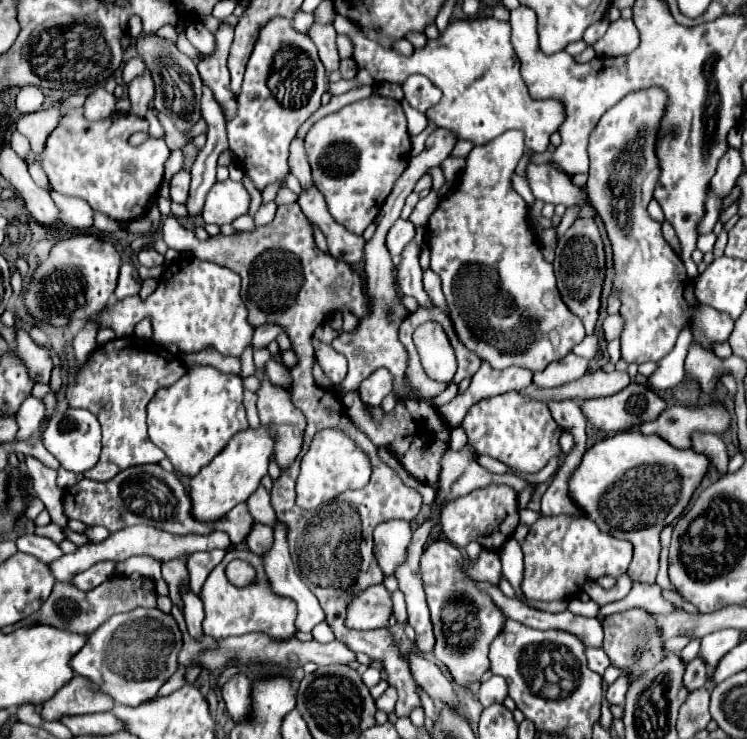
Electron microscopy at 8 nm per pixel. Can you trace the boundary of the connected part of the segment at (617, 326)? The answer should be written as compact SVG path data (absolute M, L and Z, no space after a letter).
M619 314L615 316L607 316L603 320L603 334L605 334L605 342L610 342L615 338L619 338L623 330L623 320Z

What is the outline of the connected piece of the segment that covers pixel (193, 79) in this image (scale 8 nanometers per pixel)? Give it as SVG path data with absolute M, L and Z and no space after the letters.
M145 34L135 44L139 56L145 60L147 70L151 72L151 78L155 80L155 108L161 112L167 112L177 128L189 130L199 120L199 100L203 96L203 82L199 78L195 60L185 56L175 42L169 42L165 38L159 38L157 34Z

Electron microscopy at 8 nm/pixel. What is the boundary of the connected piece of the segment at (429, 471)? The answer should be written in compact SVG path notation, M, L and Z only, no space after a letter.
M419 308L417 312L409 314L409 316L403 320L401 328L399 328L399 338L401 338L401 342L405 344L405 348L407 348L407 352L409 352L407 376L409 376L409 380L411 380L411 394L409 394L407 398L401 398L401 400L397 402L397 406L395 406L395 412L393 412L393 414L385 414L385 418L383 418L381 424L375 424L375 422L367 416L367 412L365 412L365 408L363 408L363 402L357 398L357 394L347 394L347 396L343 398L343 408L345 408L345 412L351 416L351 420L357 424L357 428L359 428L363 434L367 434L369 440L371 440L375 446L387 446L387 448L399 458L399 462L403 464L403 468L405 468L413 478L417 478L419 482L425 482L425 484L435 486L435 484L437 484L437 474L439 474L439 458L441 458L441 454L449 448L449 434L451 434L451 430L443 424L443 420L439 418L437 410L431 408L429 398L441 394L441 392L449 386L449 382L435 382L435 380L431 380L431 378L425 374L425 370L423 370L423 364L421 364L421 360L419 360L417 348L415 348L415 344L413 344L413 332L415 332L417 326L421 326L421 324L425 324L425 322L437 322L437 324L441 324L443 330L445 330L445 334L447 334L447 338L449 338L449 342L451 342L451 346L453 346L453 350L457 352L457 372L455 372L455 376L453 376L453 382L461 382L463 378L469 378L469 376L473 376L473 374L477 372L477 368L481 366L481 360L479 360L479 356L475 356L475 352L467 350L467 348L461 344L461 340L459 340L457 334L455 334L455 328L453 328L451 320L449 320L439 308L433 308L433 310Z

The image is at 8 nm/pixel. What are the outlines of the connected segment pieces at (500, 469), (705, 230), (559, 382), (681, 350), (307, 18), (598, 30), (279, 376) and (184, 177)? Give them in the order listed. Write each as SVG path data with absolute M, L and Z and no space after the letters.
M479 456L479 464L481 464L485 470L495 472L495 474L507 474L507 472L509 472L509 470L507 470L507 466L505 466L505 464L501 464L501 462L499 462L499 460L495 460L495 458Z
M709 188L707 200L705 200L705 216L703 216L703 220L699 222L699 234L709 234L709 232L711 232L711 228L715 226L715 222L717 222L717 218L719 218L723 200L725 200L725 198L717 196L717 194Z
M567 354L563 360L549 364L545 370L533 374L533 382L539 388L559 388L573 380L579 380L587 372L587 360L575 354Z
M683 330L675 348L657 362L657 370L649 376L649 384L655 390L671 390L679 386L683 372L685 372L685 358L689 352L689 346L693 344L693 336L689 330Z
M295 10L295 16L293 16L293 28L295 30L301 30L307 34L309 26L313 24L313 16L309 12L301 12L301 10Z
M603 18L603 20L597 20L597 22L593 22L589 28L587 28L587 32L585 32L585 36L583 36L583 40L585 42L591 42L591 36L601 36L601 34L605 34L607 32L607 28L609 28L609 18Z
M269 360L267 376L269 376L269 380L271 380L273 384L283 386L283 388L289 388L289 372L287 372L287 366L283 366L281 362Z
M179 170L179 172L171 178L169 186L171 186L171 198L173 198L175 202L185 204L187 194L189 194L189 172Z

